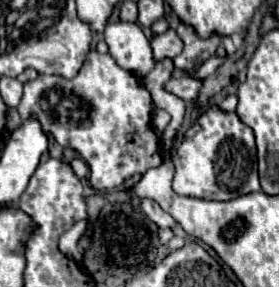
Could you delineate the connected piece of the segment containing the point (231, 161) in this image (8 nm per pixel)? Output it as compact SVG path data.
M212 106L184 134L174 154L174 192L204 200L232 200L260 190L256 146L252 130L234 112L226 114Z

